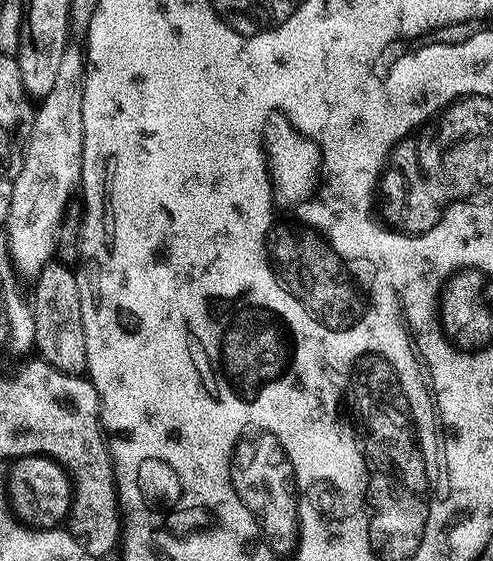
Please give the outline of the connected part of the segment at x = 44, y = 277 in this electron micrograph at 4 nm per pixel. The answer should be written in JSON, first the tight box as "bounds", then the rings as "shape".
{"bounds":[30,259,88,377],"shape":[[[53,259],[34,279],[36,285],[30,289],[30,304],[34,315],[34,349],[47,365],[52,365],[58,371],[62,371],[71,377],[78,377],[88,372],[86,363],[86,331],[82,327],[82,303],[78,291],[78,279],[75,272],[63,262]]]}

